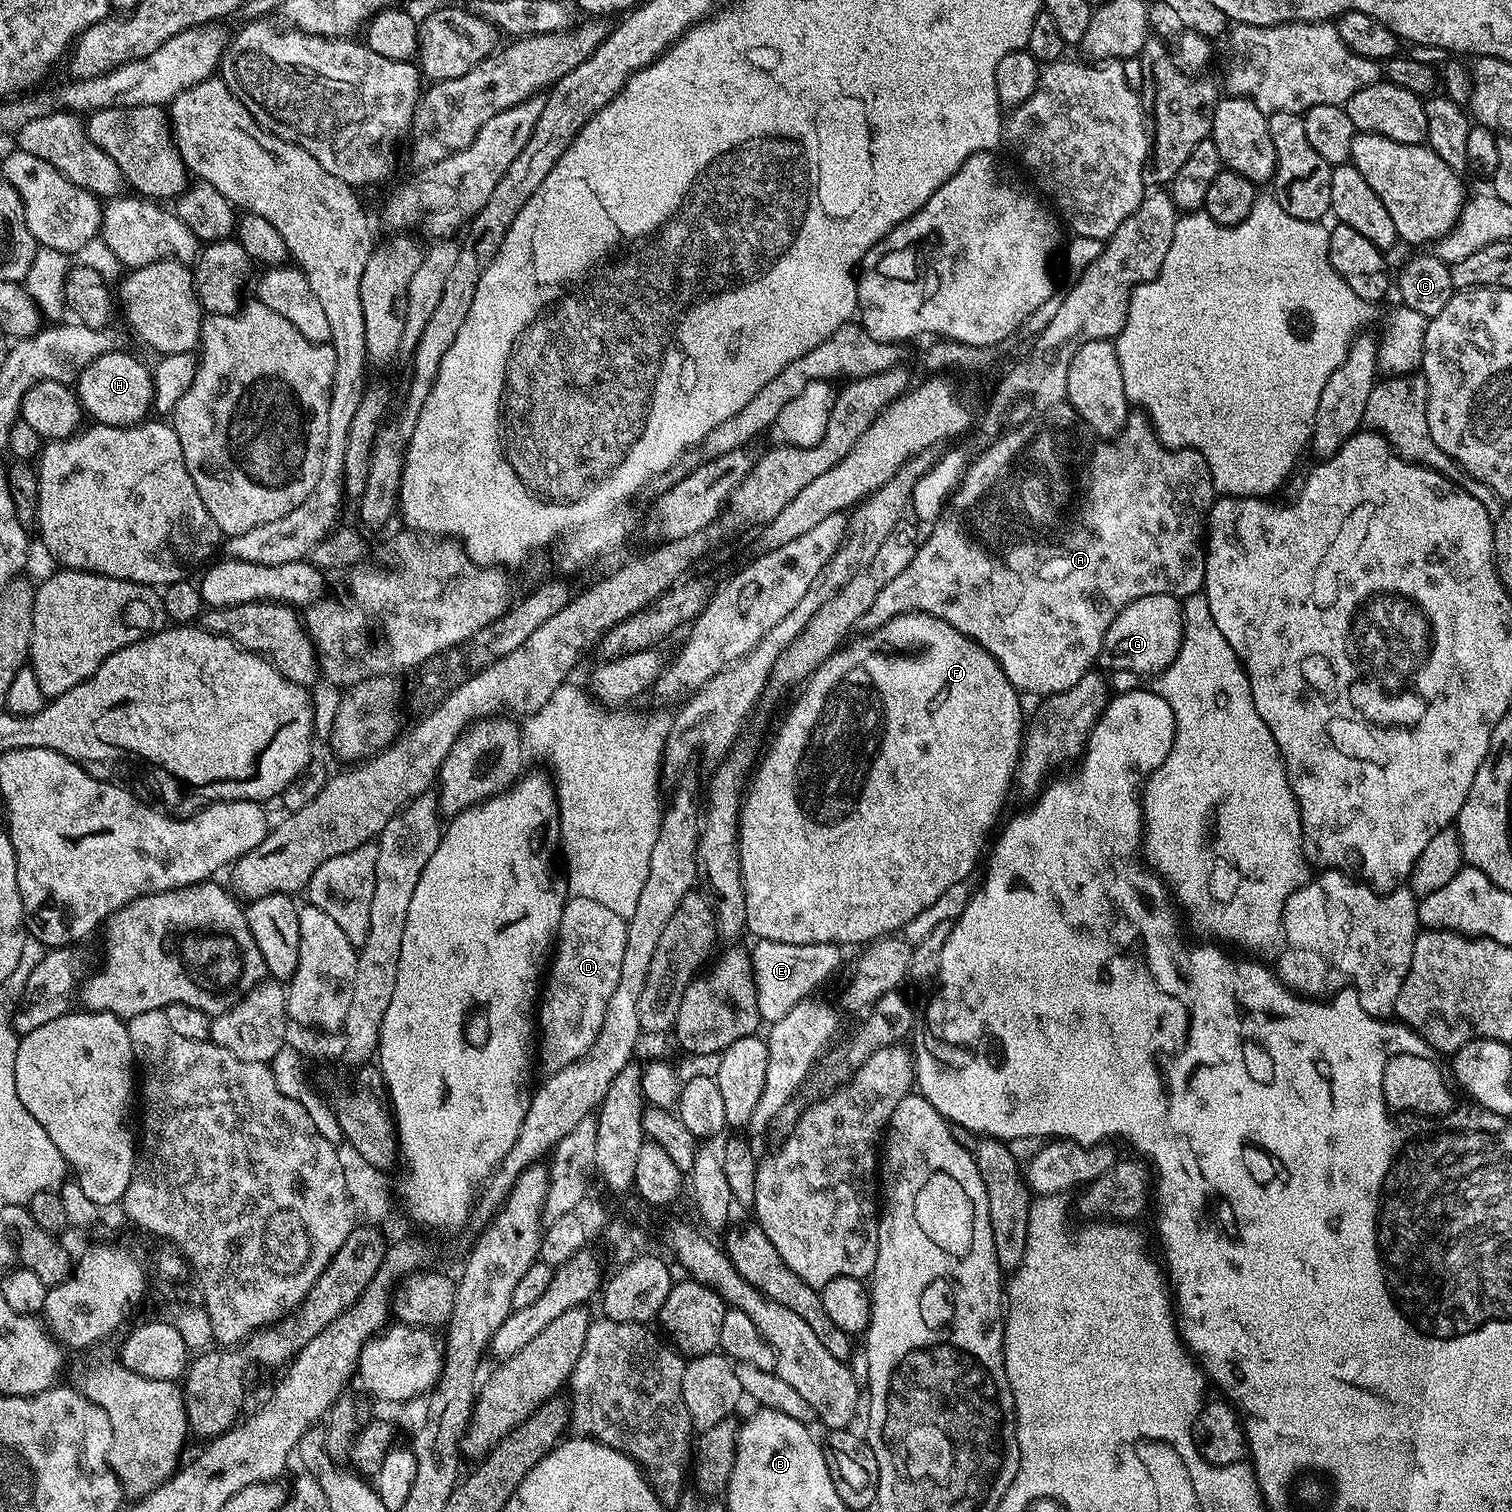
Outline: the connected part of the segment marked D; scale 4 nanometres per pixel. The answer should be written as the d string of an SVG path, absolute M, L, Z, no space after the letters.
M572 896L565 903L554 941L554 955L546 972L542 999L538 1004L538 1048L540 1044L540 1060L544 1063L545 1073L557 1072L576 1060L583 1060L599 1038L606 1014L606 1002L610 1002L610 994L614 994L614 986L618 986L618 974L622 974L622 954L626 950L627 929L628 925L621 916L614 914L614 910L606 910L606 906L591 898Z

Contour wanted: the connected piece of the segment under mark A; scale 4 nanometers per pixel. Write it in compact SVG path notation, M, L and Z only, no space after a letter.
M1070 403L1055 404L1050 408L1044 408L1036 413L1032 418L1028 419L1024 424L1018 428L1009 427L1007 431L996 437L996 440L984 452L981 452L975 460L969 464L967 470L964 472L963 478L960 480L960 485L957 486L955 492L948 497L948 503L945 504L944 509L940 511L940 517L930 525L927 529L928 537L919 541L914 558L908 566L896 578L890 582L886 582L886 586L882 586L882 590L878 594L878 598L874 602L874 606L870 606L868 615L866 617L869 625L875 626L878 624L885 624L887 620L894 616L901 616L903 612L925 612L931 616L942 618L946 622L950 622L950 626L954 626L962 634L966 634L972 640L977 640L983 648L988 651L993 658L998 662L998 666L1002 666L1002 670L1006 674L1016 691L1021 694L1029 692L1032 696L1042 696L1041 698L1051 698L1058 695L1060 692L1068 691L1076 683L1079 682L1085 673L1089 671L1097 663L1097 656L1103 648L1103 639L1106 635L1107 627L1110 626L1116 615L1130 602L1135 599L1142 598L1144 595L1164 594L1177 596L1183 598L1186 596L1195 596L1203 589L1204 586L1204 553L1206 551L1205 545L1202 541L1206 536L1206 521L1208 513L1212 511L1214 501L1217 499L1218 493L1216 487L1212 485L1212 475L1210 474L1210 466L1206 462L1206 458L1202 458L1202 454L1197 452L1194 448L1168 448L1156 436L1156 429L1152 427L1147 415L1136 414L1129 415L1124 427L1118 431L1113 438L1101 437L1081 419L1077 411L1073 409Z

